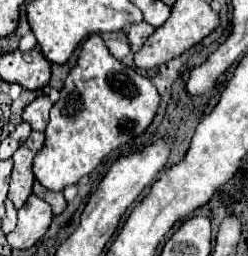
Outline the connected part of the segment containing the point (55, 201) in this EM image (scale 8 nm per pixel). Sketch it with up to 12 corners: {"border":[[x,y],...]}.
{"border":[[34,183],[34,195],[50,203],[54,215],[66,209],[62,193],[44,189]]}

